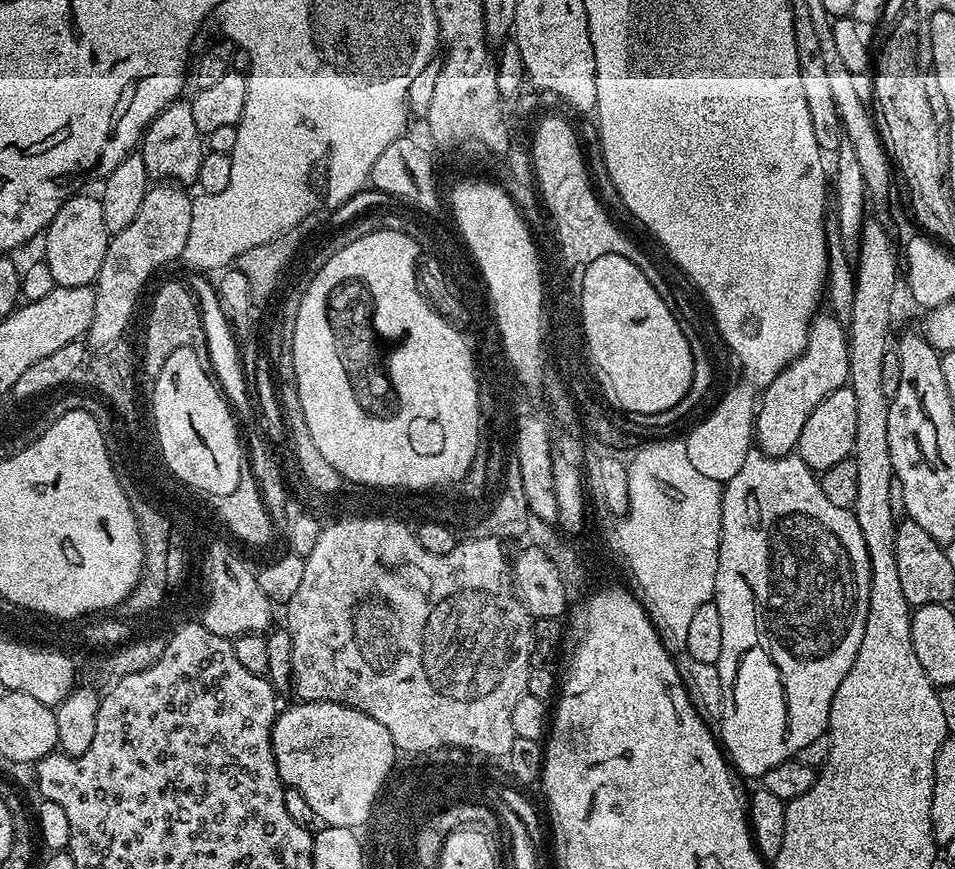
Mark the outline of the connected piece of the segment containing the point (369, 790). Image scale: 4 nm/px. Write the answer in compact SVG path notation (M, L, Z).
M292 702L272 724L272 749L280 779L310 802L316 820L330 828L346 828L365 819L374 789L389 762L398 759L390 730L365 712L330 702Z

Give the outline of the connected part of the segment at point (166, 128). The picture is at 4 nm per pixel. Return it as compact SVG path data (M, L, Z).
M184 98L166 105L163 112L158 113L148 123L147 128L144 129L142 143L138 148L138 154L153 181L175 182L180 186L195 185L198 178L198 166L202 166L205 151L202 133L198 130L198 126L194 126L191 103Z

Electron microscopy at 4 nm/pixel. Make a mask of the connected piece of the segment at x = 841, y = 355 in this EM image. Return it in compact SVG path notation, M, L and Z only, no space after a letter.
M817 314L813 316L808 325L808 341L804 352L798 354L785 368L777 374L774 382L770 382L758 396L758 407L754 412L754 437L755 447L768 456L786 456L795 453L798 434L802 434L802 426L806 426L806 418L814 414L814 406L822 402L834 390L845 387L848 384L848 335L846 328L835 315Z

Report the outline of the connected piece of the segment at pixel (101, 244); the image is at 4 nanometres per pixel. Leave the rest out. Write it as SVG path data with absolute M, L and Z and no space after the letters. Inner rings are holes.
M69 195L58 210L58 214L54 214L54 218L49 222L43 237L45 242L43 263L50 266L50 274L54 274L56 286L58 288L89 287L95 281L98 270L102 270L102 258L106 258L110 239L99 195Z

